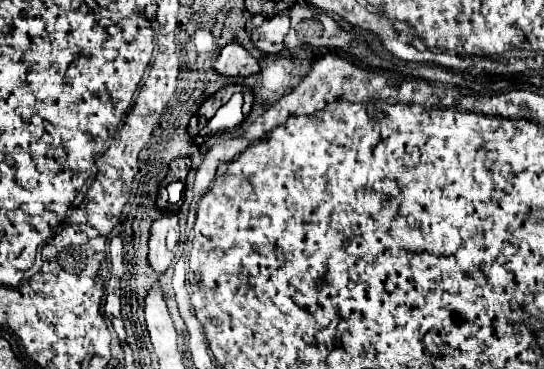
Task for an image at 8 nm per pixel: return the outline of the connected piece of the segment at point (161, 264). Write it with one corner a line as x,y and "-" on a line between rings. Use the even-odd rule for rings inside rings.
174,212
160,214
160,218
152,222
148,262
156,274
164,274
170,262
174,260
180,242
178,236
180,236
180,228
178,228
178,216

